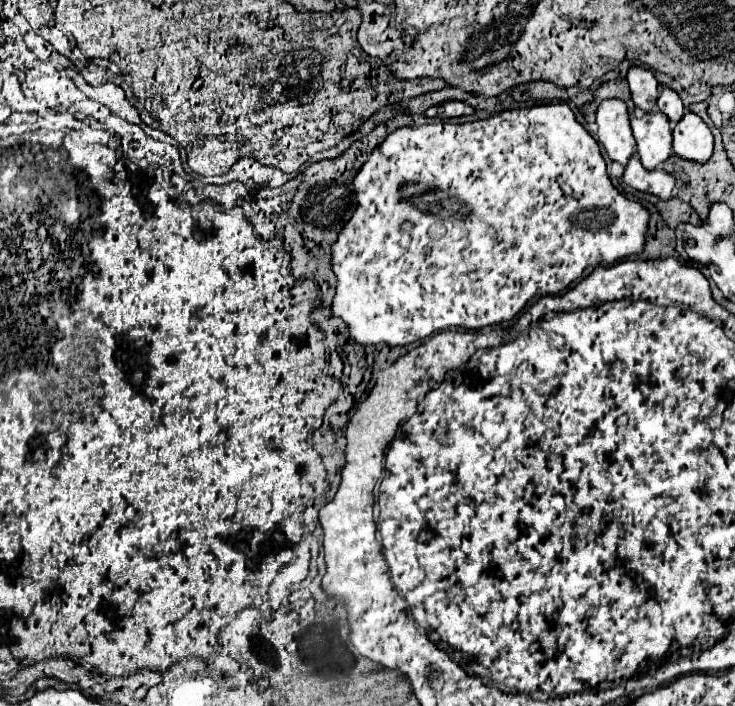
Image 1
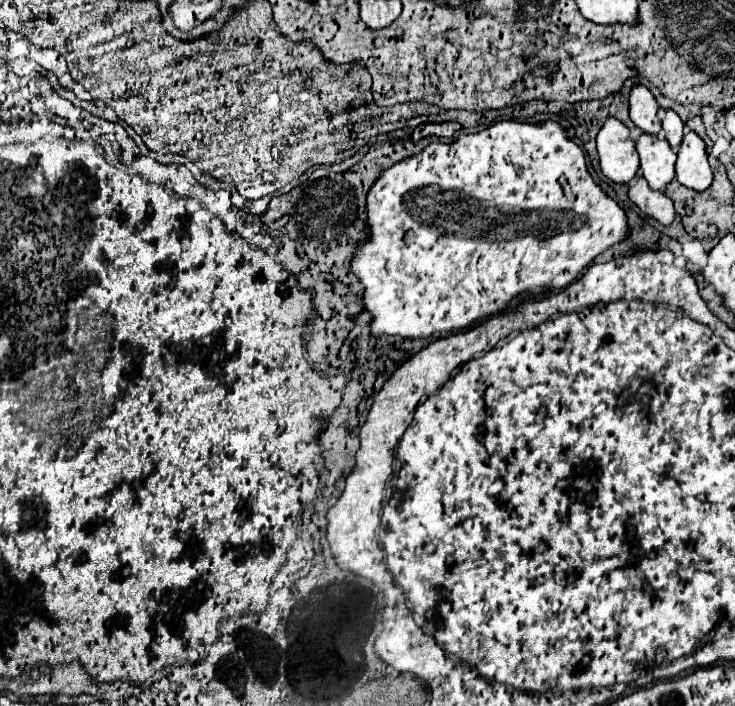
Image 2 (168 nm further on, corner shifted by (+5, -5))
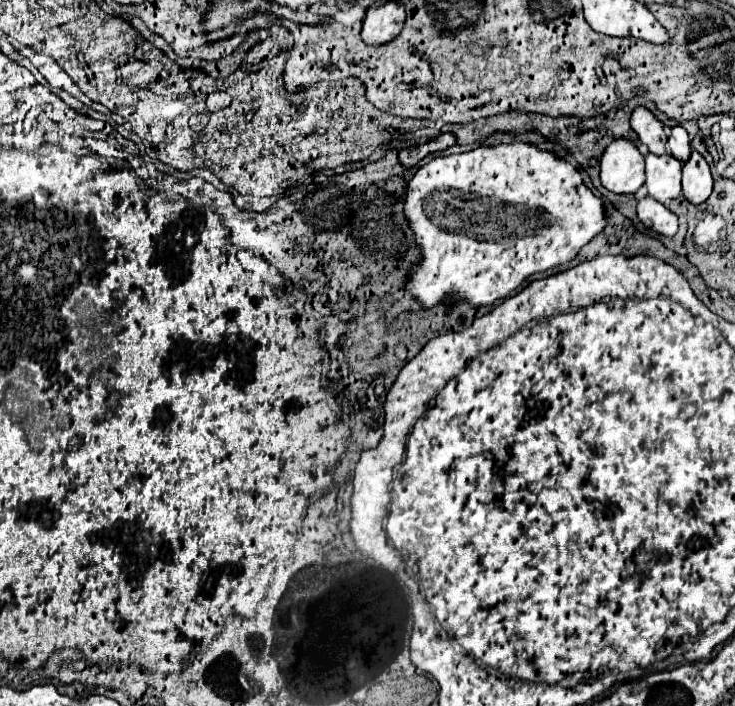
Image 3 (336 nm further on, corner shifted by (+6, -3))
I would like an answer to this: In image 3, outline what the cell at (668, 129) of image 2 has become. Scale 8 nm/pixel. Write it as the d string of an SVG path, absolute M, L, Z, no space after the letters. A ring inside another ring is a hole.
M673 127L671 129L671 137L667 141L669 145L669 153L679 159L681 163L685 163L691 157L691 141L687 137L687 131L683 127Z

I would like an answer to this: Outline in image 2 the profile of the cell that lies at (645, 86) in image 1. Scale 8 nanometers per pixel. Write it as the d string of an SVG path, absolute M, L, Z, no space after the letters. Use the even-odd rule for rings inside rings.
M634 85L630 91L630 119L644 133L656 135L660 131L658 103L644 85Z

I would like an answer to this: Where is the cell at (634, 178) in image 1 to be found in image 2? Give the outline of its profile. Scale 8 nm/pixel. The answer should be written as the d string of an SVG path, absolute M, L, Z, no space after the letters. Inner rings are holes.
M636 177L634 185L630 185L628 189L628 197L632 203L636 203L646 215L654 217L656 221L660 221L662 225L670 225L676 217L674 213L674 205L672 199L666 193L656 193L654 189L648 189L648 183L644 181L644 177Z

